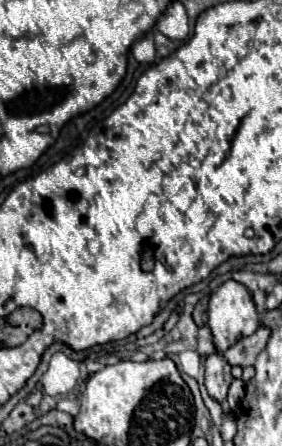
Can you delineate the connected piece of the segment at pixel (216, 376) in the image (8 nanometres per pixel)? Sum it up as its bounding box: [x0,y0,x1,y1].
[206,355,232,401]

